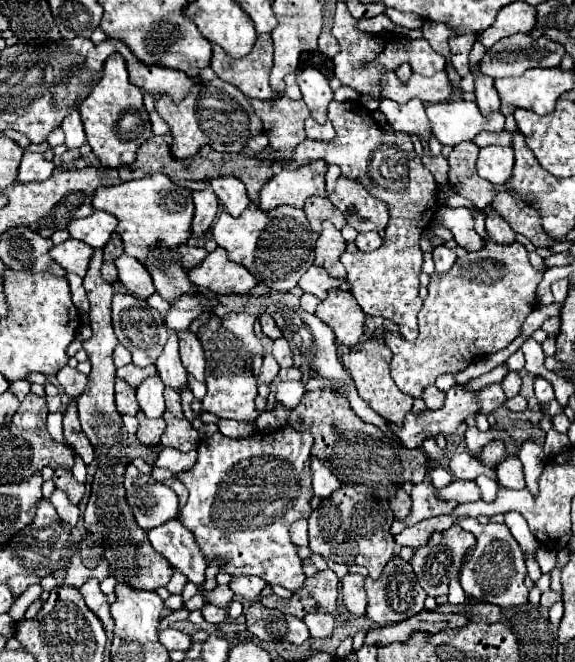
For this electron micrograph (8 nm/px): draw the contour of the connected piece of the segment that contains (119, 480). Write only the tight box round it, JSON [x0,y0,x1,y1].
[77,247,173,591]

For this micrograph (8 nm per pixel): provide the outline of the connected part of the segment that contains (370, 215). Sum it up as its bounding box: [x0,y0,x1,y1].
[329,177,389,231]

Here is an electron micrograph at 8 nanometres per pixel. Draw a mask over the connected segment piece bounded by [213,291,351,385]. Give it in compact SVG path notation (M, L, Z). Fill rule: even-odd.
M273 291L271 295L265 297L247 297L247 295L229 295L229 297L221 297L217 295L213 299L213 313L217 317L223 317L223 313L231 313L231 311L249 311L251 315L259 315L261 313L271 313L275 317L275 323L279 325L279 329L283 331L283 337L289 343L291 351L293 351L293 361L295 367L301 365L309 365L311 377L319 377L319 379L335 379L335 381L343 381L345 385L351 381L349 373L345 371L345 367L341 365L341 361L337 359L337 345L335 345L335 335L333 331L315 315L303 311L299 307L299 299L289 295L289 293L279 293Z

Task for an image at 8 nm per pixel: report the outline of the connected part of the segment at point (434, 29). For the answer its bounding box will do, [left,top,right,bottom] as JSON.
[423,21,455,59]

